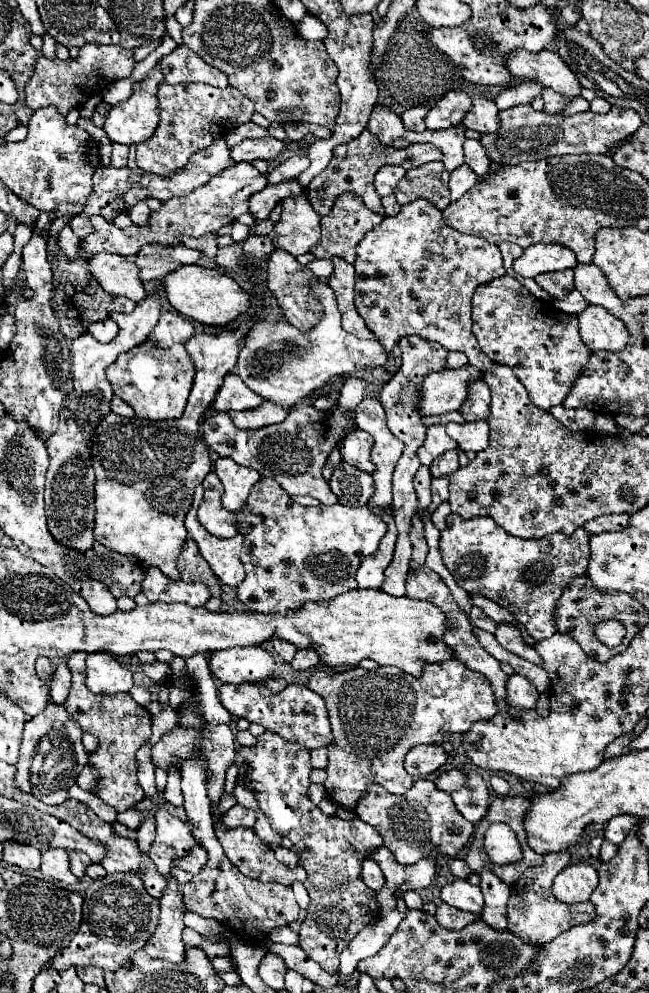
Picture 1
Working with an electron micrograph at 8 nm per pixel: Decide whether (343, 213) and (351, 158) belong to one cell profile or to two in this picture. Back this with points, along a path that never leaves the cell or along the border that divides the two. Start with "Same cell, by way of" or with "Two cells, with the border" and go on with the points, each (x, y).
Two cells, with the border (321, 216), (329, 215), (330, 211), (333, 210), (335, 200), (343, 194), (357, 195), (370, 211), (384, 216)

